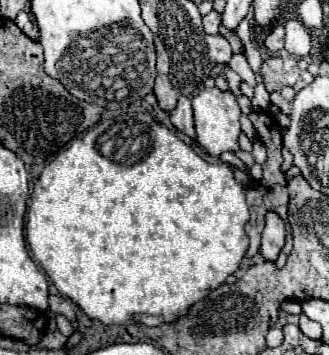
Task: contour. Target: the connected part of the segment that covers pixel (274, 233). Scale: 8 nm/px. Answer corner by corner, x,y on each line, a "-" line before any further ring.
268,212
266,228
262,232
260,254
264,258
278,258
282,246
284,246
284,222
282,222
282,218
278,214

